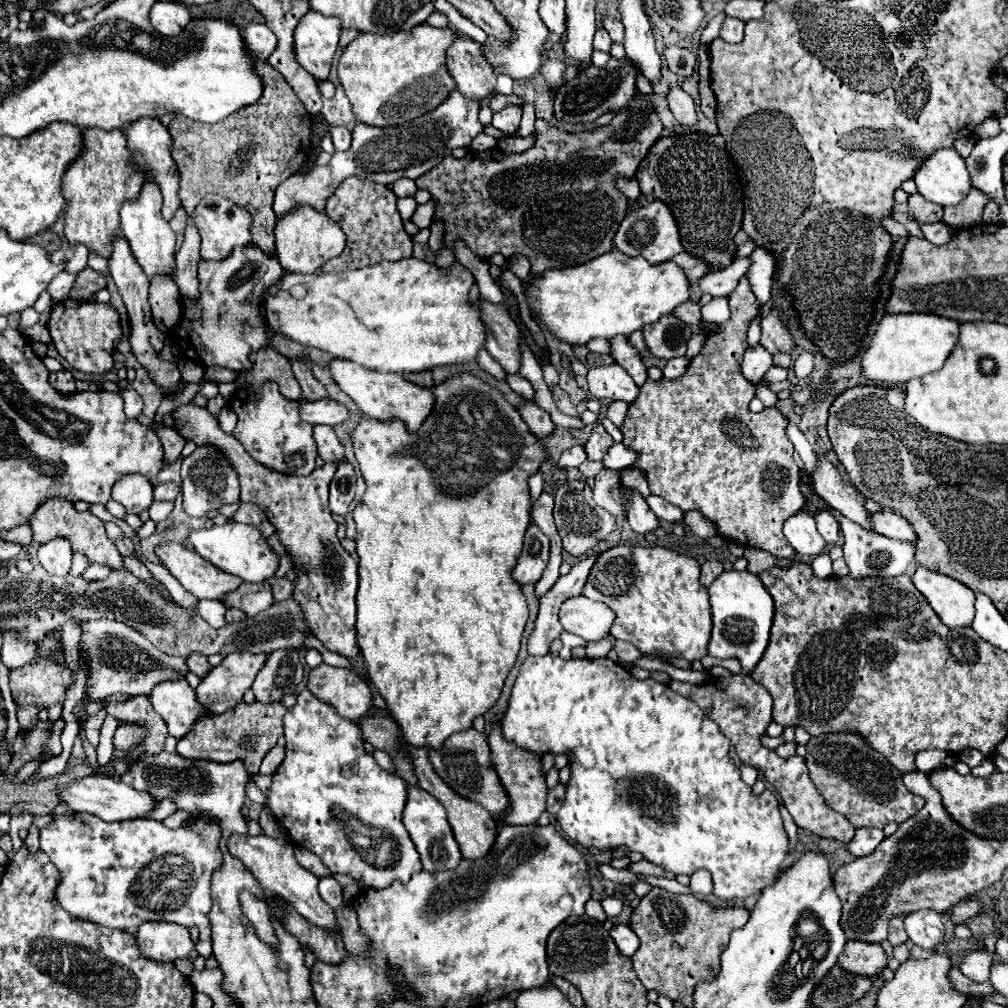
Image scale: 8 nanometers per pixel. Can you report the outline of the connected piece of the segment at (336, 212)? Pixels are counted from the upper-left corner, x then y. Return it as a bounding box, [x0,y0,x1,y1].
[322,178,412,272]

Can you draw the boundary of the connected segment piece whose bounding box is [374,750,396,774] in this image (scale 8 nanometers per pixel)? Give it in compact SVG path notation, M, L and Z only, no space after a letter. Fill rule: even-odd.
M376 750L374 752L374 758L376 758L376 762L386 770L386 772L390 772L390 774L396 774L396 768L394 768L394 762L392 762L392 758L388 756L388 752L382 752L382 750Z

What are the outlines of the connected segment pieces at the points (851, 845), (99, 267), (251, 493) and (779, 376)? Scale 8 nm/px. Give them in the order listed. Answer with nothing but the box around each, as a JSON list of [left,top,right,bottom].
[[848,828,884,858],[88,254,110,276],[170,402,360,658],[762,366,788,384]]

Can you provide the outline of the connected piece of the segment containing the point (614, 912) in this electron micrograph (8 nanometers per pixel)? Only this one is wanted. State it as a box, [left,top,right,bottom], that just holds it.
[602,898,622,918]

